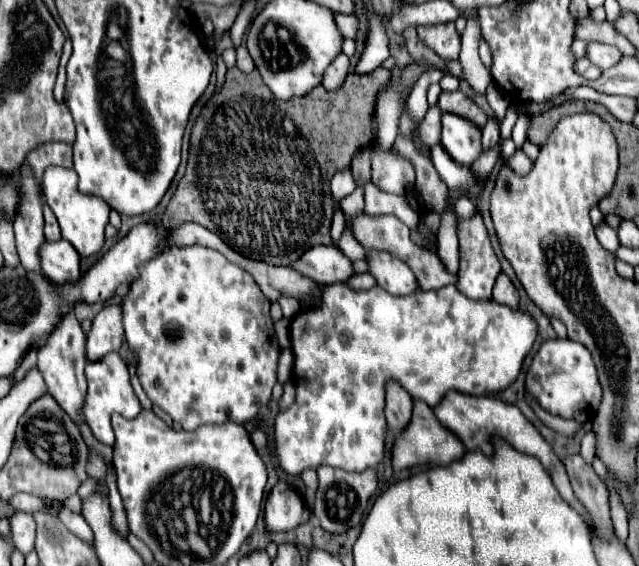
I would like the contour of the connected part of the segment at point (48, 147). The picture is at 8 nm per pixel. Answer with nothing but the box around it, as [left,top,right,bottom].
[25,142,73,198]

